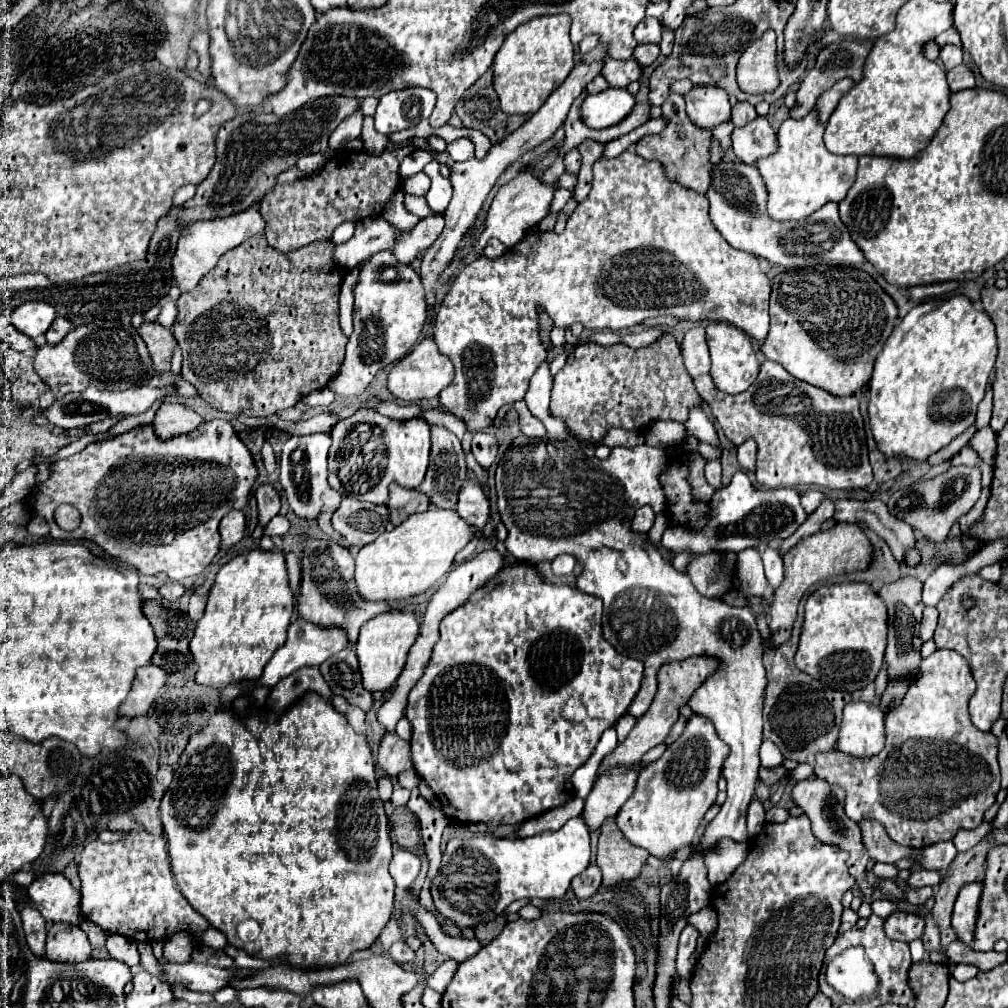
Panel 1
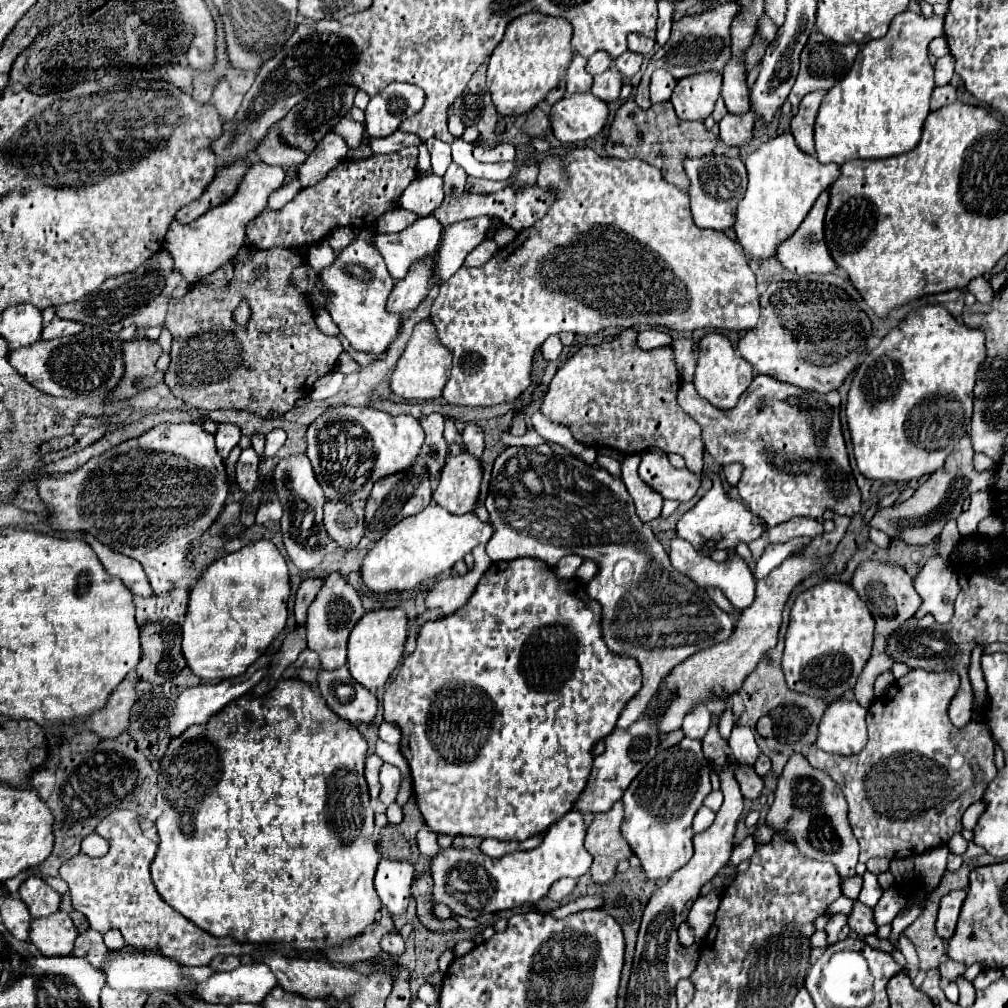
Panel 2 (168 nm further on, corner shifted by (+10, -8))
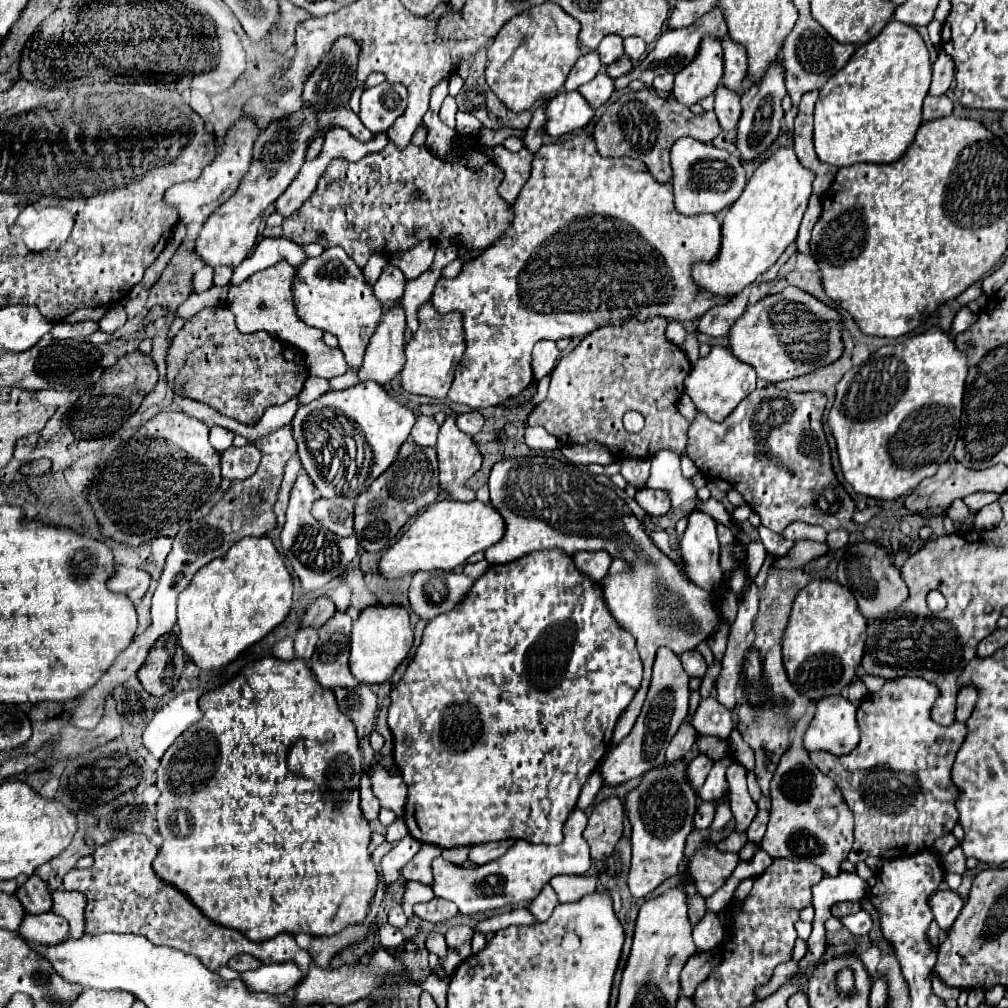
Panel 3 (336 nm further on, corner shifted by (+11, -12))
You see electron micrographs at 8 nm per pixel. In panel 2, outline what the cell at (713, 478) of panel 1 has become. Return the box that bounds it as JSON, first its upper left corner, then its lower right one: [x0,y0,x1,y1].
[539,330,703,474]

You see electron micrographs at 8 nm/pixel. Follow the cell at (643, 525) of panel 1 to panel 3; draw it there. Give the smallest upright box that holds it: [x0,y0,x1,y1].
[636,490,672,516]

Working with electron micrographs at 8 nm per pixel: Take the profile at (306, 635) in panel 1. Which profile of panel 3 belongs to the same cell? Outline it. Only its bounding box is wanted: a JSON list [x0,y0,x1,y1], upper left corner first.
[142,690,204,758]

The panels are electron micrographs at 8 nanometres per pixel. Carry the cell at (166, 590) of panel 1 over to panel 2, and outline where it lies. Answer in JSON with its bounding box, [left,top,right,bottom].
[80,532,155,598]

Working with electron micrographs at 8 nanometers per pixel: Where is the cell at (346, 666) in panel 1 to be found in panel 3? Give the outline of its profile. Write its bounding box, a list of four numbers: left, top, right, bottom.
[334,684,378,738]

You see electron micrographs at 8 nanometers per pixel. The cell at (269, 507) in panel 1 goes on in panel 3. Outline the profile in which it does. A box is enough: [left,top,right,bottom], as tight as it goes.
[220,444,260,480]

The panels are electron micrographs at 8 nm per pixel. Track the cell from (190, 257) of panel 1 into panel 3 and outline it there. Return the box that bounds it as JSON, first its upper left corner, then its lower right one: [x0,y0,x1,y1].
[196,104,372,268]

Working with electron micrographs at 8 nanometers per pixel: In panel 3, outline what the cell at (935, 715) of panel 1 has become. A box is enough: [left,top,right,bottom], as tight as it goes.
[810,678,966,864]

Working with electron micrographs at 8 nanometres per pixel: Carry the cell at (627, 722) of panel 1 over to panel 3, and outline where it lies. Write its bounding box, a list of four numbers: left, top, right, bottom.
[600,648,688,786]

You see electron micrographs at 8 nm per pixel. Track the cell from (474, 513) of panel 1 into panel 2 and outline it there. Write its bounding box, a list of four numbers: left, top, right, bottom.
[433,452,481,516]

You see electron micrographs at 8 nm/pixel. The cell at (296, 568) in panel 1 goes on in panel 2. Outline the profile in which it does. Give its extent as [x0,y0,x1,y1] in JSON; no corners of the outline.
[295,578,321,624]

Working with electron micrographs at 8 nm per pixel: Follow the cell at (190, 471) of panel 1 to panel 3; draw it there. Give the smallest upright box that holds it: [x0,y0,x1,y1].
[88,410,220,546]

